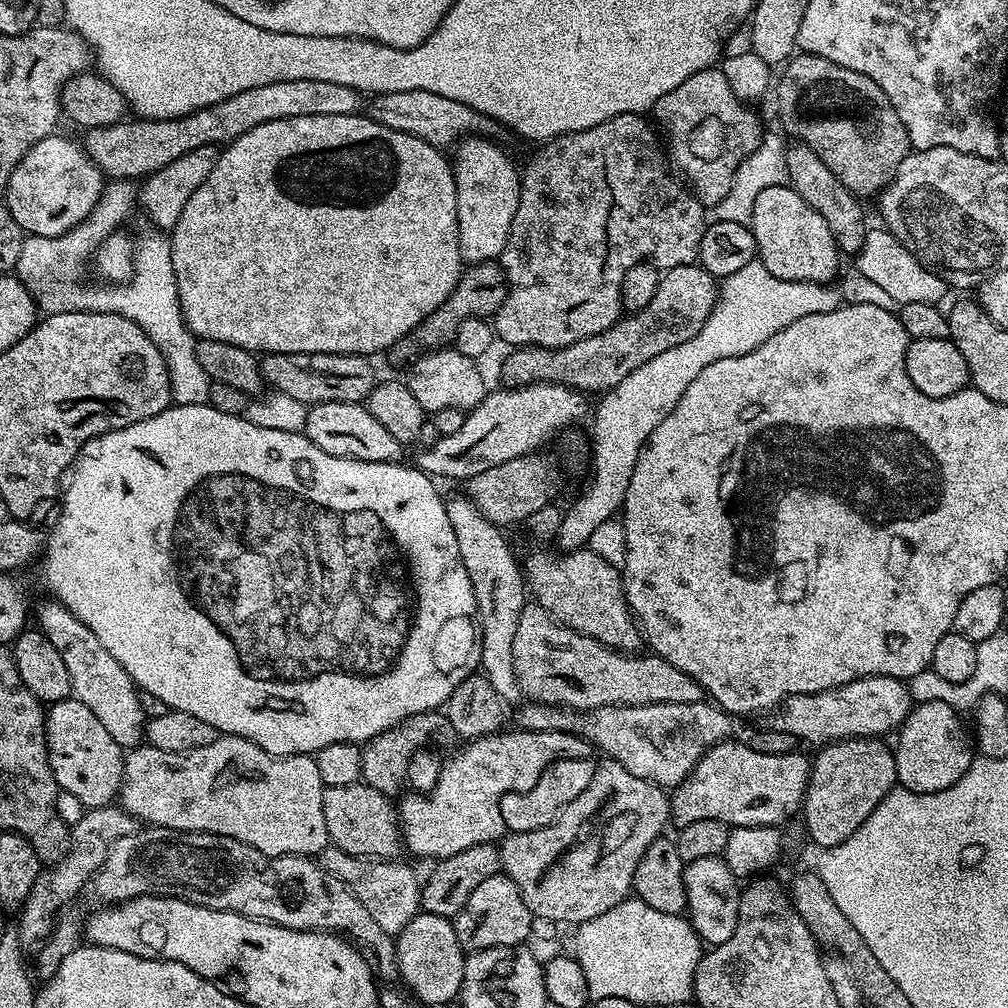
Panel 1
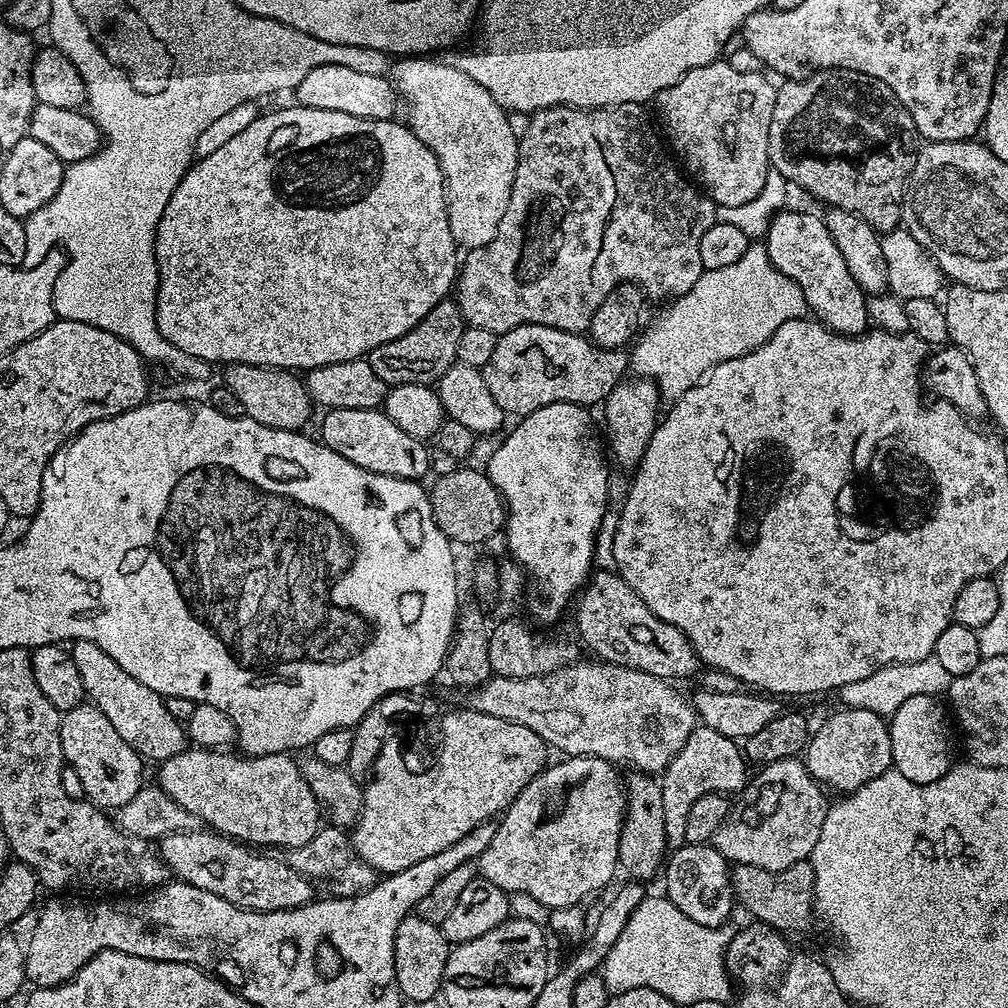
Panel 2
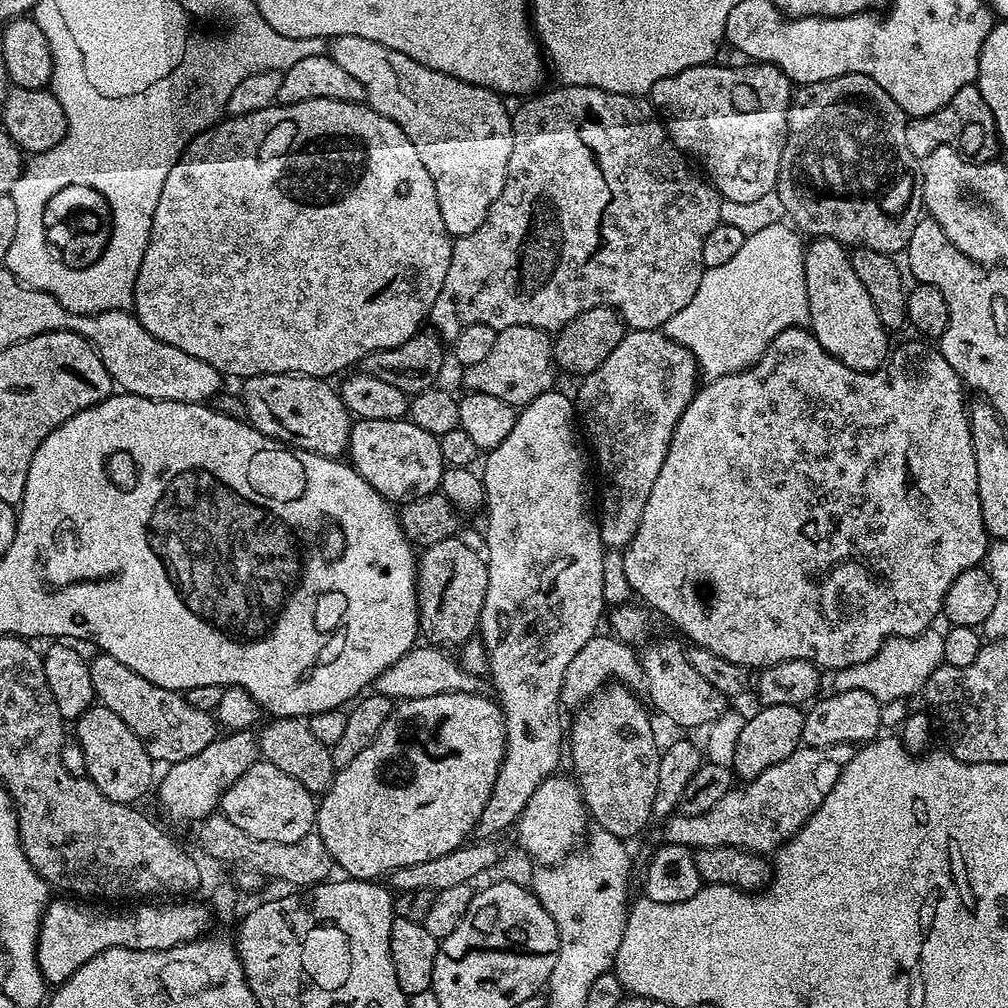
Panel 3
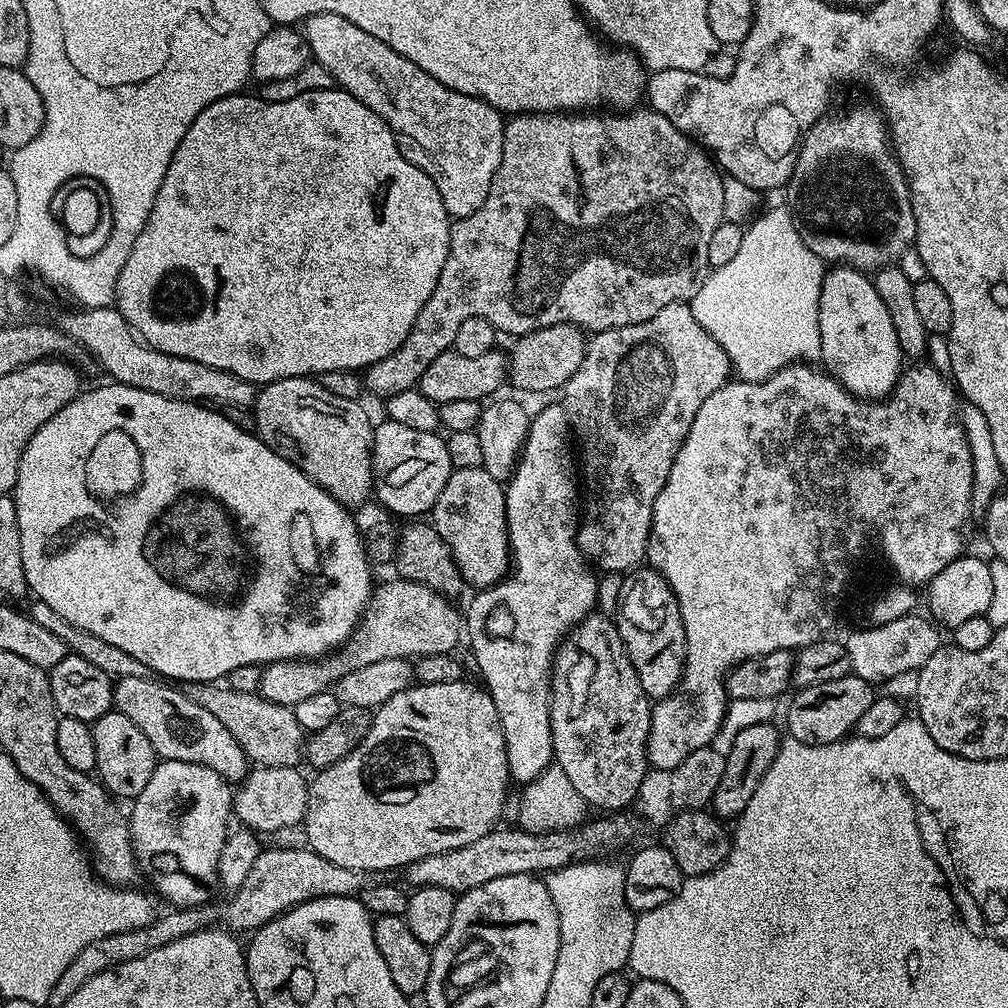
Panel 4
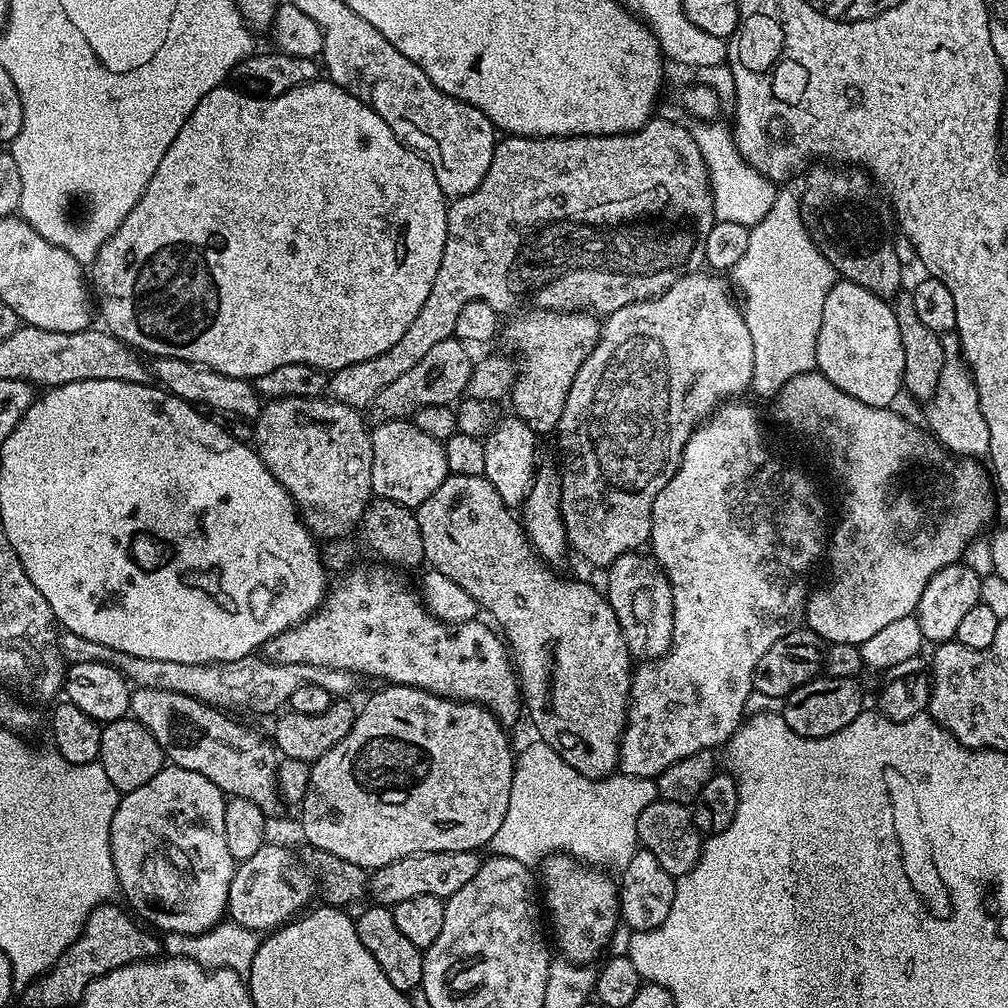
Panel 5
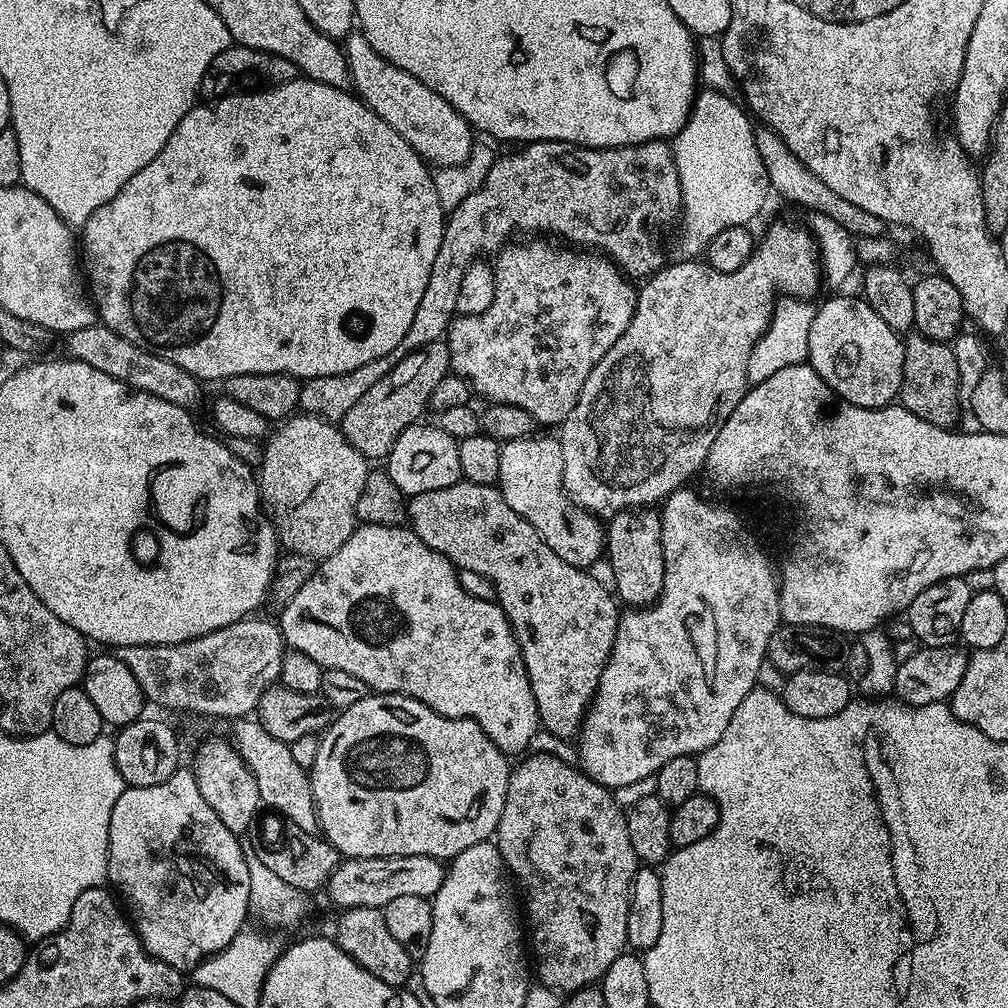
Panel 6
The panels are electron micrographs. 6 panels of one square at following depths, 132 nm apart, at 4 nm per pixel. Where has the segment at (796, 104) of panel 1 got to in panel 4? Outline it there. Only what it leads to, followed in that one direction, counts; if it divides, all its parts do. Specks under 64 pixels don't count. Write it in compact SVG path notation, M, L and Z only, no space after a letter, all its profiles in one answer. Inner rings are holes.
M871 103L860 104L857 108L848 108L845 112L833 111L831 114L817 120L811 128L803 133L804 141L800 144L800 153L797 154L796 160L791 161L792 176L787 182L786 193L788 200L786 207L792 213L794 226L797 227L798 234L801 235L802 241L814 252L820 256L824 262L835 262L840 266L855 268L865 274L875 273L878 268L886 268L897 263L896 260L904 251L909 251L910 245L916 239L916 223L914 222L914 210L912 209L912 192L908 189L908 175L904 172L904 167L896 158L896 153L892 150L892 141L888 135L888 125L885 121L883 112L879 107Z

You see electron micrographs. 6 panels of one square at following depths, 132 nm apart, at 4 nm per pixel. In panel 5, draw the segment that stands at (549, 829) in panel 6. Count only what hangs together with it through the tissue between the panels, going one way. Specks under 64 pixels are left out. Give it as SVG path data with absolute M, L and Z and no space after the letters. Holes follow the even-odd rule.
M565 854L551 855L539 865L542 904L552 915L552 928L556 931L556 944L563 959L588 964L603 948L605 951L611 945L612 935L621 923L620 890L617 881L606 873Z

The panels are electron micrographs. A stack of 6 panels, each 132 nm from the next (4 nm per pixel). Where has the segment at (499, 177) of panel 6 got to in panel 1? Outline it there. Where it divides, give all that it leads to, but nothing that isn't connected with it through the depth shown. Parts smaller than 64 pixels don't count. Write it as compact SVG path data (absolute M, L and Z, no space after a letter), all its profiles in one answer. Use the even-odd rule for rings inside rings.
M627 112L618 114L590 130L568 132L565 136L556 136L552 140L541 143L537 147L540 149L537 150L536 157L529 162L528 169L523 169L520 178L518 210L514 214L514 222L510 226L504 253L498 257L498 263L504 270L504 279L508 282L508 297L496 311L494 331L501 341L505 340L506 343L512 344L508 346L565 348L574 342L582 342L582 338L602 334L613 328L621 319L620 287L622 278L626 274L626 270L630 270L630 266L643 264L649 260L657 268L667 270L674 266L697 263L700 243L706 227L705 205L701 204L697 196L691 195L689 189L670 171L670 164L666 159L661 137L658 135L657 129L651 123L648 125L644 119L645 117L641 113Z

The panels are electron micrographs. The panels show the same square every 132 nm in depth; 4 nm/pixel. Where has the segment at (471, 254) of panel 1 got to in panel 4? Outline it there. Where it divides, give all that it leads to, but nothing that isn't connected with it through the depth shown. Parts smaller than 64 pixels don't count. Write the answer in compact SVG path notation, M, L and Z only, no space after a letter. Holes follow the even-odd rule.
M323 12L314 14L303 21L302 31L308 41L308 50L315 63L326 66L330 70L333 81L343 91L349 92L362 106L374 110L386 126L396 135L400 153L414 166L418 166L438 186L438 194L442 194L442 202L446 206L449 217L459 218L474 214L486 202L490 194L490 186L494 174L502 158L504 145L505 117L497 108L492 108L485 100L477 96L458 94L458 90L450 90L438 82L426 70L422 70L410 58L402 58L398 50L386 46L374 34L366 34L362 26L354 26L346 18L338 14Z

